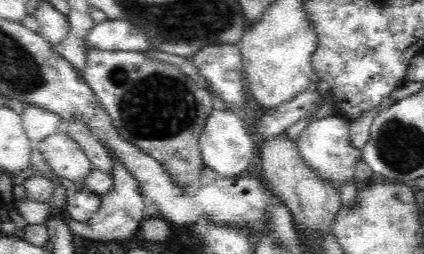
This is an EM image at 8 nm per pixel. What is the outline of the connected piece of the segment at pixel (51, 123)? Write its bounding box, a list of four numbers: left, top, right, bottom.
[20,105,66,141]

